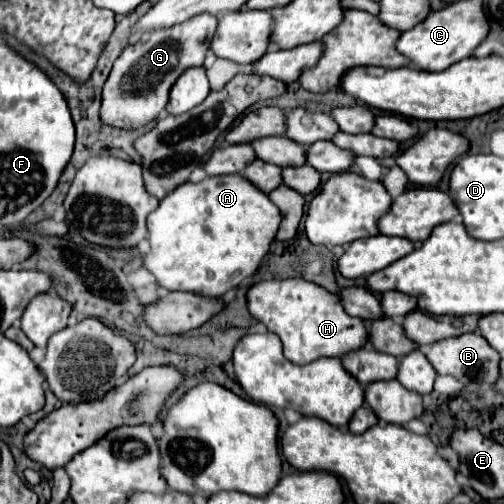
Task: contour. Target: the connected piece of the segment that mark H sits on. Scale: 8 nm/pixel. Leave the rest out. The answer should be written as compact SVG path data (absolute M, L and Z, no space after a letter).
M303 278L287 280L261 280L247 292L249 314L263 322L267 330L277 334L283 342L283 356L293 364L307 364L321 356L341 356L349 348L365 344L365 322L351 318L339 302L337 294L307 282Z

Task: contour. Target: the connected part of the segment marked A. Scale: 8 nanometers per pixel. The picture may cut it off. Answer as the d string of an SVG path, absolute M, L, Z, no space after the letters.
M241 174L207 176L197 184L185 182L147 216L149 252L141 260L165 290L223 296L257 270L279 222L277 206Z

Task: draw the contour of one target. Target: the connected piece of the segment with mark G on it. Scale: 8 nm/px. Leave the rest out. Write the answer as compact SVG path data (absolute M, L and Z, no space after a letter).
M211 14L195 16L167 30L147 32L135 44L129 44L115 60L111 74L103 86L101 122L115 128L137 130L155 122L169 102L169 90L175 80L193 66L203 66L209 40L217 28L217 18Z

